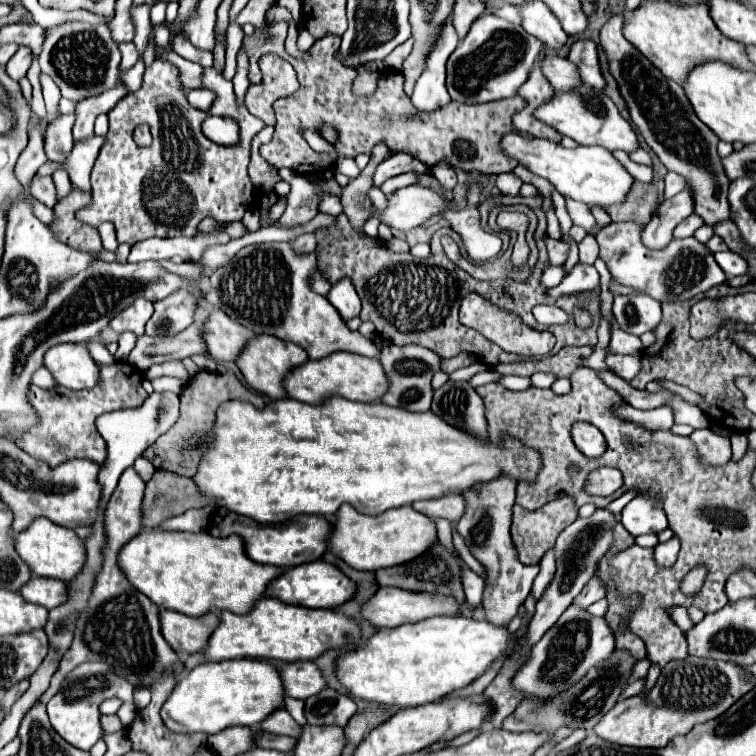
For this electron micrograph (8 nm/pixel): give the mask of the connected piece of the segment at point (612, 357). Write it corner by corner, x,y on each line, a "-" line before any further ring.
609,346
605,348
605,364
609,366
611,372
615,372
617,376
621,376
621,378
625,378
625,380
631,380
631,378
639,372
639,368
641,368
639,360
641,360
639,356
615,354
615,352
609,350

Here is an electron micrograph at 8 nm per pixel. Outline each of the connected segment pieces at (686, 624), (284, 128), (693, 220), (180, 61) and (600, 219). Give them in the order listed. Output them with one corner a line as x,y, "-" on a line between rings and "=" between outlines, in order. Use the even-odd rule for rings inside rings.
675,606
675,608
671,610
671,616
673,616
673,622
675,622
679,628
683,628
685,632
695,626
695,624
689,620
689,614
687,614
687,608
685,608
685,606
=
273,22
265,24
263,28
255,28
251,36
243,38
243,50
249,56
249,82
259,84
261,82
261,72
257,66
257,60
267,54
267,52
277,52
283,60
287,60
299,80
299,90
293,92
291,96
279,98
273,108
277,114
277,124
275,124
275,134
271,142
261,146
261,156
279,168
289,168
301,176
315,178
319,176
321,168
329,170
337,158
355,158
357,154
369,154
373,152
373,146
377,144
387,144
391,154
397,152
407,152
415,158
419,158
423,164
429,168
437,166
439,162
447,162
453,168
461,170
479,170
483,174
501,174
501,172
511,172
517,162
503,156
499,148
499,138
505,132
513,132
515,128
511,126
511,116
519,110
525,108
525,100
519,96
505,98
505,100
493,100
485,104
455,104
451,100
447,106
441,106
433,112
417,110
409,96
403,92
403,74
393,72
393,70
383,70
377,80
377,90
371,96
357,96
353,92
353,80
357,78
357,70
345,68
335,60
335,50
341,44
341,36
329,34
317,40
311,48
311,60
295,60
285,52
285,36
287,36
287,24
285,22
-
263,32
271,36
269,42
263,42
-
321,128
333,128
337,132
337,142
333,144
331,154
325,152
315,152
309,148
307,140
303,138
301,130
313,130
321,134
=
691,214
689,218
685,218
677,230
675,230
675,238
687,238
687,236
693,236
693,232
703,226
703,220
697,216
697,214
=
174,51
162,53
159,56
160,59
173,62
179,70
179,80
181,84
187,88
187,90
193,90
193,88
201,88
201,76
203,76
203,66
195,64
195,62
189,62
185,58
179,56
-
195,82
199,82
199,86
195,86
=
598,205
590,207
590,210
593,216
595,216
595,220
597,220
597,226
595,226
589,234
591,234
591,236
595,236
603,226
607,226
607,224
611,222
611,218
609,218
609,216
607,216
607,212

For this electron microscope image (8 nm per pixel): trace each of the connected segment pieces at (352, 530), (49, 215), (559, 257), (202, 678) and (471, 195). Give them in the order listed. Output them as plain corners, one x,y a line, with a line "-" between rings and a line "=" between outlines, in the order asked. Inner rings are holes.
343,504
335,514
333,530
327,536
327,548
351,568
373,572
377,568
389,568
413,560
423,554
435,538
437,532
433,520
411,506
391,508
389,512
381,512
381,516
367,516
359,514
353,506
=
33,200
33,208
35,208
35,216
37,216
41,222
53,224
55,212
53,212
51,208
45,208
45,204
41,204
41,202
37,202
37,200
=
545,236
545,246
547,246
547,254
549,254
547,266
563,266
569,246
563,240
553,240
549,236
=
253,658
205,662
195,666
187,676
179,678
161,708
161,718
173,732
217,734
229,726
253,726
263,722
275,708
281,706
281,700
283,684
273,664
=
470,183
467,193
468,204
462,212
449,210
443,216
434,216
422,225
423,228
428,228
442,218
449,221
451,228
461,236
469,260
473,262
495,258
501,252
501,240
495,234
489,234
481,228
478,206
482,189
482,183

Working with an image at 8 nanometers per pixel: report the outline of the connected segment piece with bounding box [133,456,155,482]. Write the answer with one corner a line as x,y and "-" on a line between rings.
139,456
137,460
135,460
135,464
133,464
133,468
141,474
141,478
147,482
151,476
153,476
153,472
155,472
155,468
153,468
153,464
145,458
145,456

